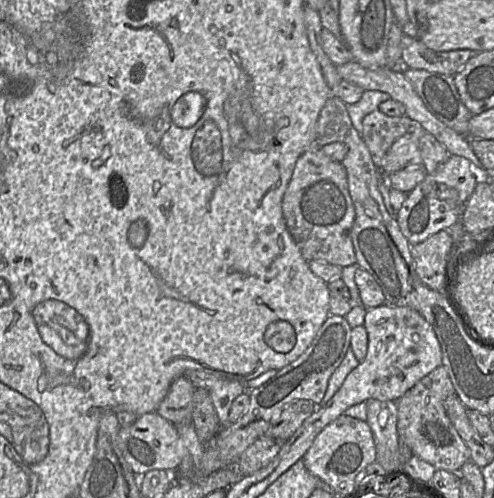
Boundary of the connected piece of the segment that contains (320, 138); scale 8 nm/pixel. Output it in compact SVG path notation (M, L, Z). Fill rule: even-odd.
M331 96L320 111L315 140L318 146L333 142L345 143L352 152L359 146L359 133L352 124L347 105L336 96Z

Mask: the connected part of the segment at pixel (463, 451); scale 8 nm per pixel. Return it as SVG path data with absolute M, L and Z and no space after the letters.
M439 366L410 388L396 401L396 405L399 440L412 450L413 455L429 462L437 470L456 473L465 462L471 460L471 454L444 407L446 398L454 394L455 388L448 371L444 366Z

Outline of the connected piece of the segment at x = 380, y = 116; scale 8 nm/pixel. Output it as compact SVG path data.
M375 110L364 117L360 135L377 167L382 166L383 159L392 144L413 131L414 124L419 123L406 115L391 117L379 110Z

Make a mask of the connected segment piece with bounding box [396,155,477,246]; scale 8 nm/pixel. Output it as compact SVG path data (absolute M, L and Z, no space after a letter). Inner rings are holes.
M451 155L446 163L435 172L428 174L410 191L396 213L396 220L411 246L423 242L439 231L451 229L460 220L476 184L477 178L471 162L465 157Z

